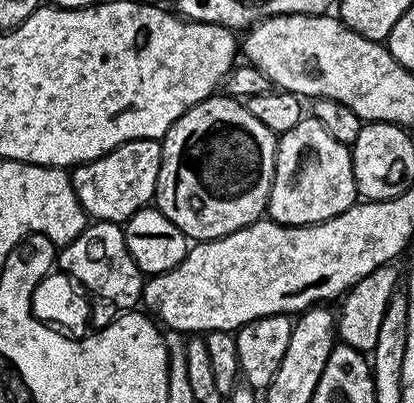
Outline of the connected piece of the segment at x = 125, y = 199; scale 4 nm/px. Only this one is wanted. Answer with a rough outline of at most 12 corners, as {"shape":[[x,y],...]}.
{"shape":[[159,142],[79,168],[93,220],[123,228],[156,193]]}

